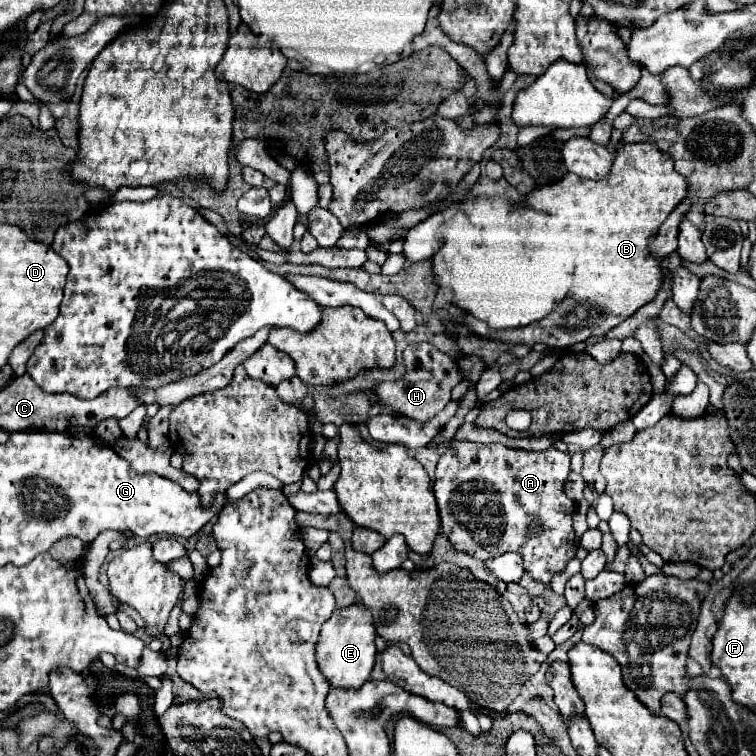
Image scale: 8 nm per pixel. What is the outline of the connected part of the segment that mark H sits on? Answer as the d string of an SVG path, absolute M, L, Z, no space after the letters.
M431 343L409 345L403 351L403 361L407 367L405 377L401 381L381 383L375 387L373 393L377 395L381 405L391 407L393 411L415 421L429 421L449 403L451 389L461 381L461 373L457 371L455 361L449 355L437 351Z

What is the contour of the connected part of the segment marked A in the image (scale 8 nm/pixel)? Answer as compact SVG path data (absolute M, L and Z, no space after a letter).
M453 441L449 451L443 453L437 463L433 483L433 491L439 503L443 535L447 535L447 539L457 551L465 551L479 561L487 561L509 551L519 553L525 559L527 573L541 583L549 583L551 577L563 571L567 561L575 557L575 503L563 493L563 483L571 471L569 463L569 453L561 453L555 447L535 453L507 449L499 443L483 445L471 441Z

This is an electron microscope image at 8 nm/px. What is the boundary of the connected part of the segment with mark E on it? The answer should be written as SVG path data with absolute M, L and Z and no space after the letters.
M357 603L345 609L335 609L331 619L321 627L319 641L315 645L315 659L321 673L329 679L331 687L339 689L359 689L365 681L369 681L373 663L375 663L375 627L371 611Z

